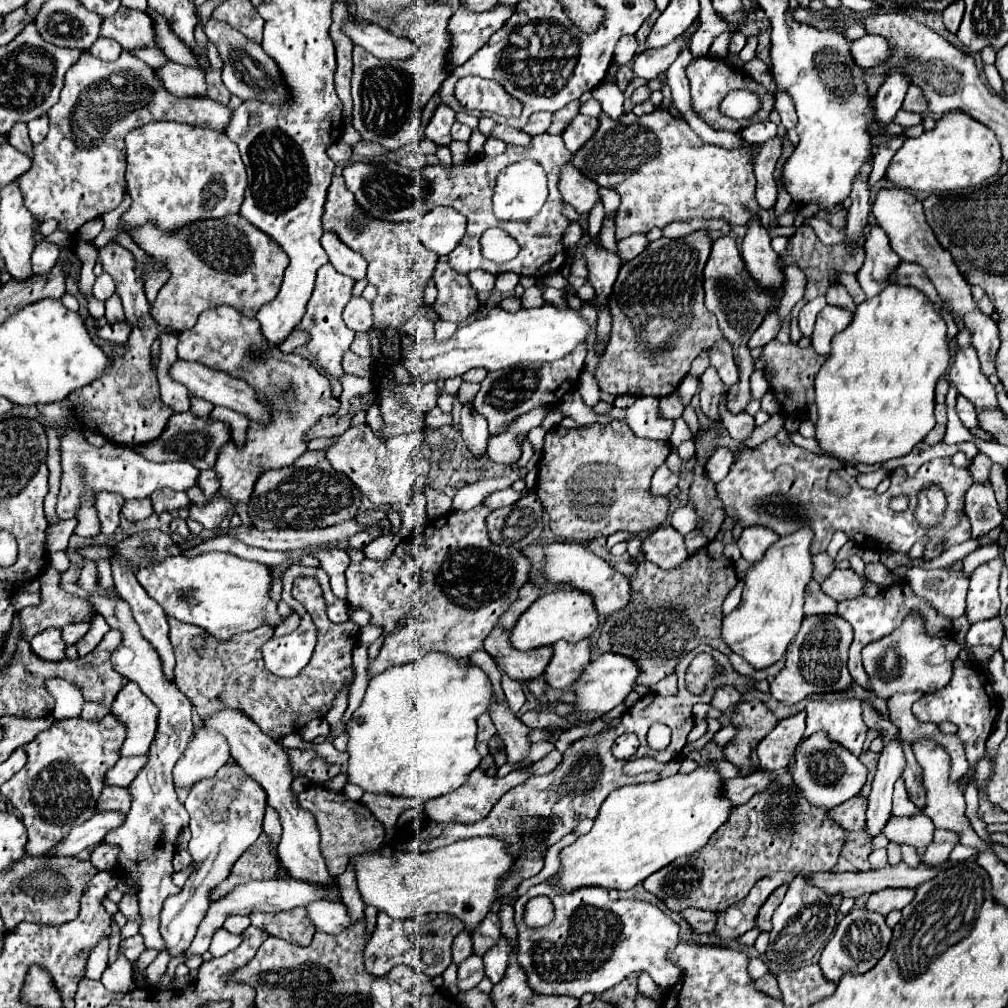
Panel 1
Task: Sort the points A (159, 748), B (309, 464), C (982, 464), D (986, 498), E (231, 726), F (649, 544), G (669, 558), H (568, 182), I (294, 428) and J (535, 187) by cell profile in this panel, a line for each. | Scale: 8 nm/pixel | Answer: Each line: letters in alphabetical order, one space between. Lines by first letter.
A
B
C
D
E
F G
H
I
J

